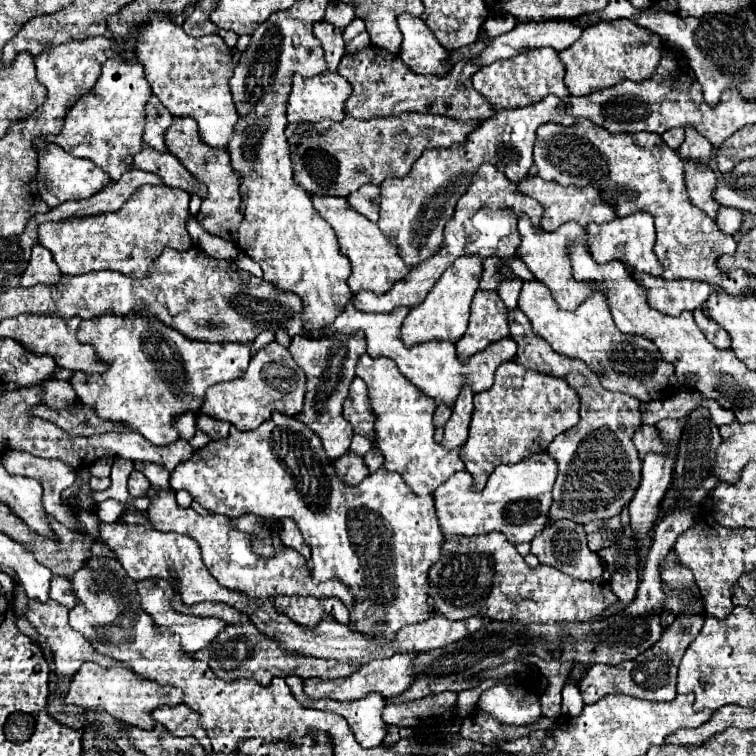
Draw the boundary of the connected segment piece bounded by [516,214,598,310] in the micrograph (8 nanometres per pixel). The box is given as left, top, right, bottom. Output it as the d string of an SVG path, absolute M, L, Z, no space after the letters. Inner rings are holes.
M524 214L518 220L518 234L520 234L522 244L516 250L516 254L522 258L522 262L528 266L528 270L536 276L536 280L546 284L552 290L552 296L560 308L576 310L586 298L590 298L596 292L596 288L598 288L596 282L580 282L572 276L568 248L570 248L570 244L574 244L578 240L586 240L586 236L582 234L582 228L578 224L562 224L554 232L544 232L542 228L534 228L530 218Z

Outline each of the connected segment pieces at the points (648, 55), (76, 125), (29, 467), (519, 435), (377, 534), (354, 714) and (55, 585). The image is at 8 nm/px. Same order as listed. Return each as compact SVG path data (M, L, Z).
M618 18L610 22L598 22L594 26L584 28L582 36L568 46L566 50L560 50L558 56L566 66L566 86L572 96L586 96L600 88L610 88L622 80L634 80L642 82L652 78L660 58L662 58L664 42L654 32L648 32L648 28L642 28L634 24L628 18Z
M108 58L102 64L102 74L96 82L96 88L92 88L90 94L69 110L60 134L46 135L34 140L44 139L46 142L58 144L72 156L88 156L116 182L126 170L132 168L132 156L142 148L144 106L150 94L152 90L148 80L144 78L140 62Z
M6 452L2 458L4 466L12 474L36 478L44 484L44 510L67 528L83 532L81 524L62 504L64 488L72 486L76 480L76 470L56 458L40 458L30 452Z
M514 360L500 364L492 388L474 396L470 434L460 448L460 458L474 476L474 488L484 488L498 464L520 462L530 454L544 452L556 434L578 424L578 408L580 398L564 380L526 370Z
M272 412L272 418L262 422L258 428L254 430L240 430L236 426L230 428L230 434L228 438L224 440L216 440L216 442L210 442L206 444L204 448L196 450L196 456L192 456L192 460L176 466L176 472L170 474L170 486L174 490L186 490L190 492L190 496L196 500L196 502L204 502L204 506L214 512L214 514L226 514L230 518L238 518L238 516L244 516L244 514L254 514L254 516L262 516L262 518L274 518L274 520L280 520L280 518L292 518L296 520L306 544L312 548L312 576L314 580L328 580L328 578L338 578L340 582L348 584L352 588L352 592L356 592L356 608L354 608L354 614L356 614L356 620L358 624L350 624L352 630L358 630L358 632L364 632L364 634L372 634L374 636L374 624L382 624L380 626L380 634L382 636L394 636L394 632L398 632L402 626L406 624L416 624L420 620L426 620L430 616L428 612L428 604L426 604L426 598L428 598L428 590L430 590L430 584L428 584L428 570L440 560L440 554L442 554L442 544L444 544L444 536L440 536L440 528L438 528L438 520L436 520L436 512L434 512L434 500L432 496L426 496L426 498L420 498L416 496L408 484L402 480L400 474L396 472L388 472L386 468L380 468L376 472L372 472L368 478L364 478L360 484L356 486L348 486L342 482L342 478L336 474L334 470L334 462L326 456L326 450L320 442L320 438L300 420L296 420L294 416L286 416L286 414L280 414L280 412Z
M286 676L284 678L296 700L308 708L318 708L318 710L330 710L340 716L344 716L350 724L350 730L356 736L356 742L362 748L376 748L382 744L388 724L382 720L382 708L386 704L386 698L380 692L370 692L362 700L348 700L348 702L338 702L338 700L308 700L304 694L304 680L300 676Z
M52 576L52 584L50 584L50 598L64 604L66 608L72 608L76 604L74 592L72 592L72 584L68 578L64 576Z

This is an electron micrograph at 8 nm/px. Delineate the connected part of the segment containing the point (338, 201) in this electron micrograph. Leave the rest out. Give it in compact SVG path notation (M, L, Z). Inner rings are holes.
M312 196L314 208L318 214L332 226L336 232L340 250L344 256L348 256L352 264L352 274L348 278L348 286L354 294L368 290L374 294L384 294L392 284L400 278L404 278L410 272L410 266L404 264L402 256L398 254L398 246L394 240L384 236L384 232L378 228L376 222L370 222L366 216L352 210L346 202L346 198L334 198L334 196Z

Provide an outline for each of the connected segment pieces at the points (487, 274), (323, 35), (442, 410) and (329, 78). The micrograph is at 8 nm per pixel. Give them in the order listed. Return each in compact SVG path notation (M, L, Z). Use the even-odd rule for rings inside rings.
M490 256L484 260L484 276L480 278L480 288L496 290L500 282L512 280L512 278L516 278L514 272L508 266L504 266L496 256Z
M314 22L312 24L312 32L314 36L322 42L324 48L324 56L326 56L326 64L330 70L336 70L340 64L340 58L344 56L344 40L342 40L342 32L338 28L334 28L328 22Z
M438 404L436 412L434 412L434 424L436 424L436 428L440 428L440 426L444 426L444 424L448 422L450 412L452 412L450 406L446 406L446 404Z
M322 72L312 78L302 78L300 74L292 76L292 92L288 96L286 114L288 122L318 122L322 118L328 120L342 120L344 114L344 100L350 96L350 84L336 72Z

